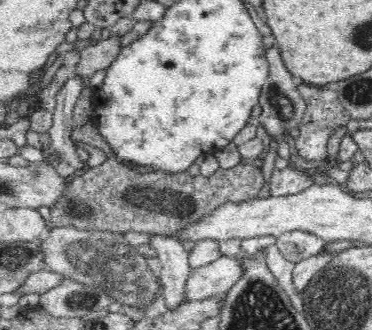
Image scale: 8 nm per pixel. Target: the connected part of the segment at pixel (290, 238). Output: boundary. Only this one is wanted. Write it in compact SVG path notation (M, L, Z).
M294 230L277 238L276 245L285 259L296 264L302 259L308 259L314 254L318 254L323 243L323 239L317 235L302 230Z

